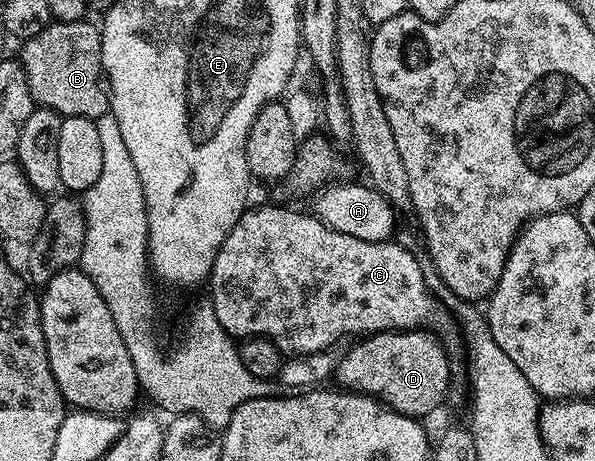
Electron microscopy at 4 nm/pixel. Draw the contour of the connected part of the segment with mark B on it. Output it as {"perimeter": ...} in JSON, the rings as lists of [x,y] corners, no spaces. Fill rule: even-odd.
{"perimeter":[[[91,20],[52,21],[50,26],[26,39],[17,54],[29,80],[36,107],[56,110],[63,118],[97,120],[109,110],[105,71],[101,64],[101,30]]]}

